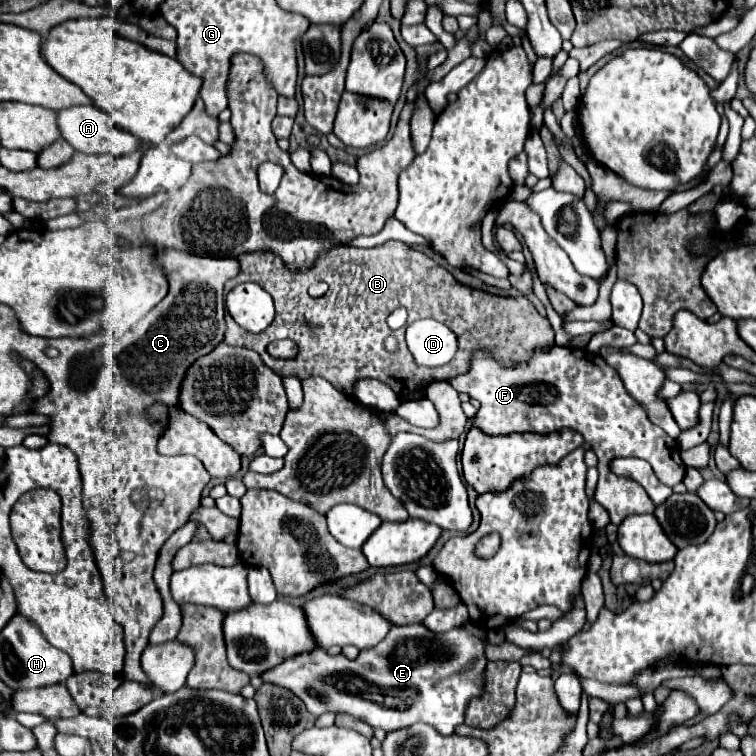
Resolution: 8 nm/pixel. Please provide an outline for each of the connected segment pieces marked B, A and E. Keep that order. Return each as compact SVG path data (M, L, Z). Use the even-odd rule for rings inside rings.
M396 239L372 249L348 245L336 247L320 255L318 263L306 273L290 273L282 265L282 259L270 251L244 253L238 259L242 265L240 275L226 283L226 293L244 281L258 283L276 299L276 319L268 331L254 335L226 315L228 329L224 343L256 351L280 377L298 377L300 381L308 377L324 377L348 397L354 395L354 385L360 379L396 381L402 385L400 393L420 393L430 383L446 381L468 371L472 355L480 349L488 351L506 367L516 367L528 361L528 357L538 349L554 345L554 329L550 321L542 317L526 297L498 297L464 287L430 257ZM316 281L328 283L328 291L322 297L310 297L308 293L310 285ZM398 307L408 311L408 321L404 327L392 331L386 317ZM424 317L440 319L440 323L456 329L458 351L446 367L422 367L406 347L406 327ZM390 335L398 339L400 351L396 353L388 353L384 347L384 341ZM286 337L298 345L298 357L290 361L272 359L266 353L266 345L274 339Z
M80 105L80 107L68 107L58 111L58 127L62 131L62 137L80 153L88 153L88 155L114 155L114 157L124 157L124 155L132 155L140 149L140 139L124 129L118 127L110 127L110 115L104 113L100 107L94 105Z
M418 623L392 627L392 631L376 647L360 651L356 659L348 659L342 653L328 655L324 649L318 649L284 661L272 671L266 671L262 679L298 695L308 711L316 717L320 717L322 713L346 713L368 723L372 729L382 729L384 733L412 727L412 723L420 721L436 727L440 735L448 737L458 725L464 723L470 701L484 697L486 663L486 631L476 627L474 623L454 627L446 633L434 633L426 625Z

